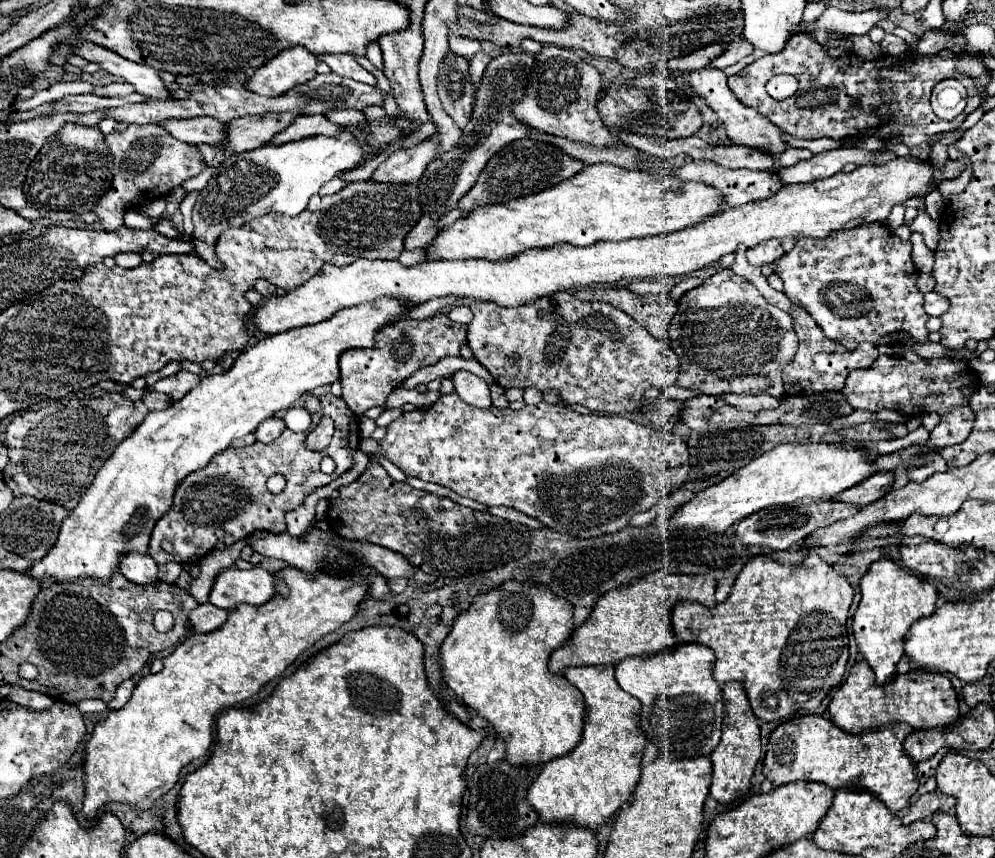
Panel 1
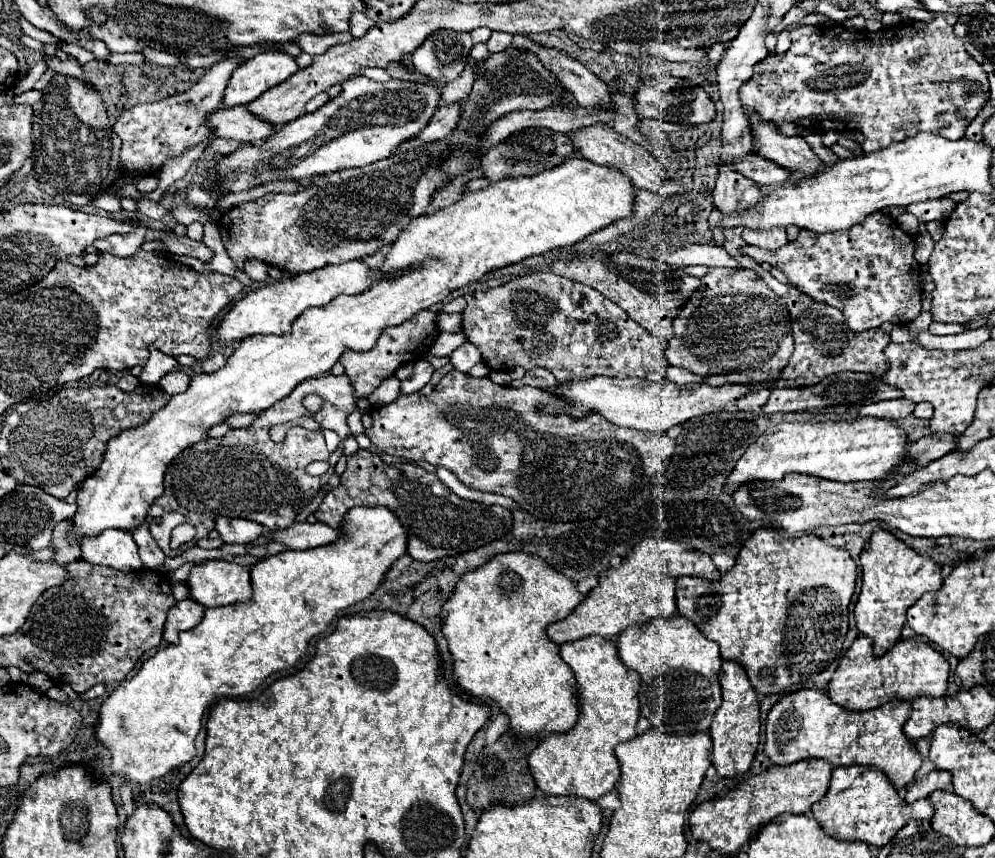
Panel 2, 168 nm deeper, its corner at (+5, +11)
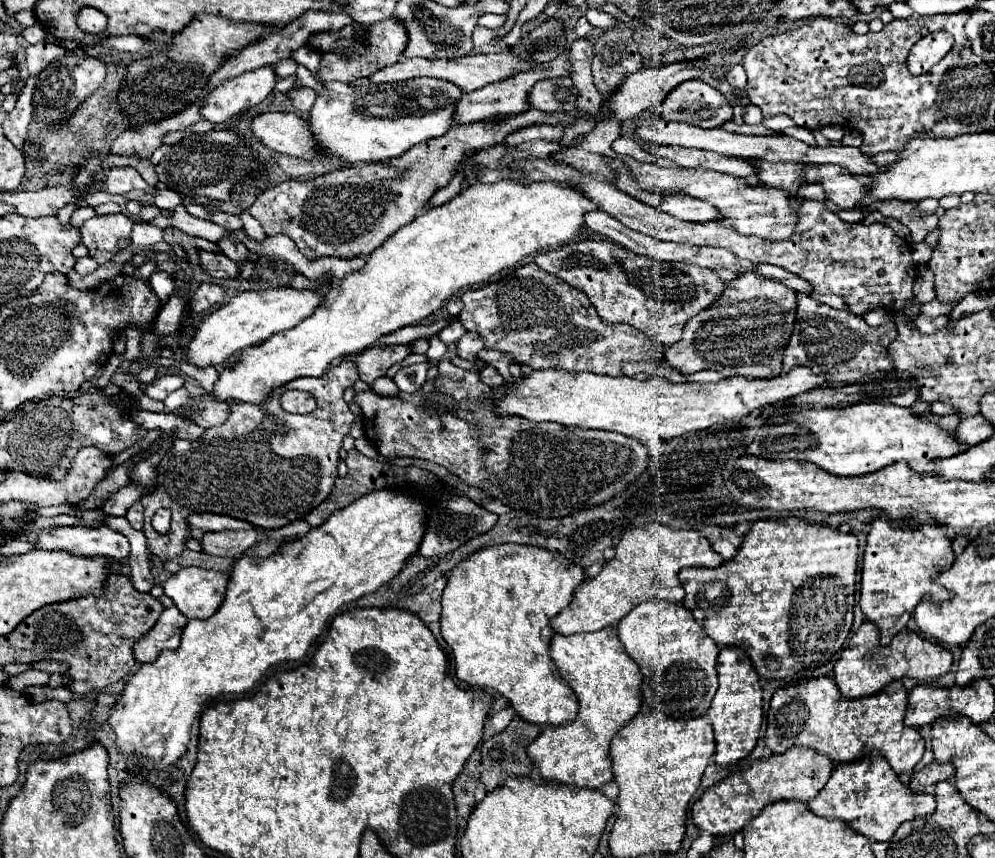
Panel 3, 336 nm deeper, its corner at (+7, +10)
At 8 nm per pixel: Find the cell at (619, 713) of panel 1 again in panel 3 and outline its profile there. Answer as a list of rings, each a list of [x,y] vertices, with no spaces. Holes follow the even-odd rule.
[[[615,625],[603,627],[593,633],[577,633],[577,635],[553,635],[549,643],[549,655],[555,661],[561,677],[571,685],[571,689],[579,697],[579,713],[575,721],[569,725],[551,725],[547,731],[543,731],[527,749],[531,761],[535,767],[541,769],[543,781],[555,781],[555,783],[567,783],[587,789],[599,789],[603,783],[609,783],[613,779],[611,773],[611,757],[609,757],[609,743],[617,735],[617,731],[627,725],[641,707],[641,669],[639,665],[627,655],[623,649]]]

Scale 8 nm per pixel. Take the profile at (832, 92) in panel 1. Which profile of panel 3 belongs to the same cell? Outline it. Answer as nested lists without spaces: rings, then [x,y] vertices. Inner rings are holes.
[[[959,11],[953,15],[911,15],[907,19],[895,19],[883,27],[879,33],[857,35],[849,25],[837,23],[833,19],[809,19],[801,29],[769,37],[759,45],[751,47],[741,65],[749,77],[747,89],[749,99],[757,105],[765,117],[785,113],[795,121],[795,125],[805,129],[823,129],[827,125],[837,125],[843,129],[855,129],[863,135],[861,151],[875,157],[881,151],[901,151],[907,141],[917,137],[935,137],[935,117],[933,117],[933,93],[929,85],[929,73],[913,75],[907,69],[907,55],[911,47],[925,35],[933,31],[949,31],[955,41],[965,45],[965,21],[971,11]]]

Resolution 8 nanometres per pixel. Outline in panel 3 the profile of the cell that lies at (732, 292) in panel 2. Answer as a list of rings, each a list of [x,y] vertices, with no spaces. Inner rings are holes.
[[[743,273],[739,279],[729,281],[729,289],[721,295],[717,305],[701,311],[697,317],[689,321],[683,329],[683,339],[677,345],[671,345],[665,353],[667,365],[683,373],[697,373],[701,369],[713,369],[723,373],[725,377],[773,377],[781,373],[783,349],[789,343],[795,325],[797,311],[797,293],[783,283],[777,283],[759,273]]]

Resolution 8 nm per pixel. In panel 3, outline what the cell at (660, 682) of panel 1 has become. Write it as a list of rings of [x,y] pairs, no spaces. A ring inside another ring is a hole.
[[[647,599],[619,621],[617,631],[625,651],[643,673],[641,691],[651,709],[665,711],[667,717],[675,719],[691,719],[707,713],[717,691],[715,663],[719,647],[693,619],[689,609],[681,603]]]

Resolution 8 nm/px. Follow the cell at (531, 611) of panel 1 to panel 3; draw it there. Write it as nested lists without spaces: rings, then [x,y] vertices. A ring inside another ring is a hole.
[[[491,545],[463,559],[451,569],[441,599],[441,635],[453,651],[457,679],[499,691],[529,723],[571,723],[579,703],[549,657],[549,641],[555,633],[549,619],[569,605],[575,587],[583,581],[581,565],[565,565],[557,553],[533,545]]]

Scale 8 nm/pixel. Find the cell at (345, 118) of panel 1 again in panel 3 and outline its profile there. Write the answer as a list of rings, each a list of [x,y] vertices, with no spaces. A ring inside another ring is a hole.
[[[291,87],[291,89],[285,93],[285,97],[293,103],[295,109],[299,109],[299,111],[311,111],[313,101],[317,99],[317,93],[315,93],[313,89],[307,89],[307,87],[301,87],[301,91],[299,91],[299,87],[297,87],[297,89]]]

